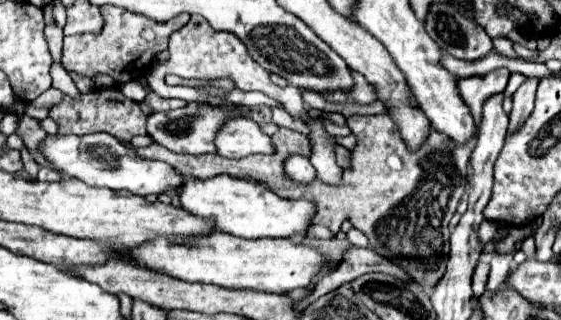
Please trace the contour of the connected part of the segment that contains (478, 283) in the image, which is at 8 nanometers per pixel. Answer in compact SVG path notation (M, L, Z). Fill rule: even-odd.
M478 261L478 267L474 269L474 277L472 277L472 289L474 289L474 297L482 295L482 291L486 289L486 281L488 281L488 273L490 273L490 265L488 261Z

